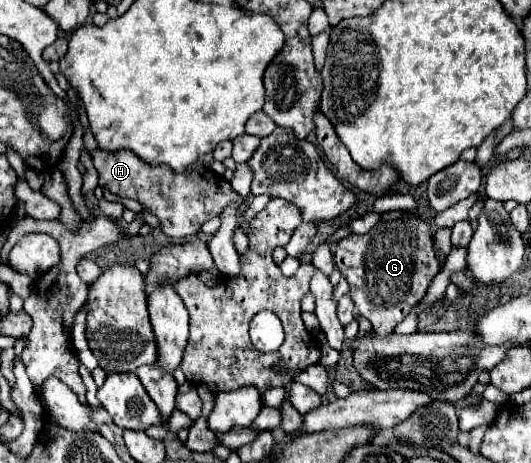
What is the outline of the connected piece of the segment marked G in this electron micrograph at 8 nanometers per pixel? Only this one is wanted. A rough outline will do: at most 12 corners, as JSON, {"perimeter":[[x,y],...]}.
{"perimeter":[[388,211],[334,249],[356,311],[388,335],[440,271],[432,229]]}

